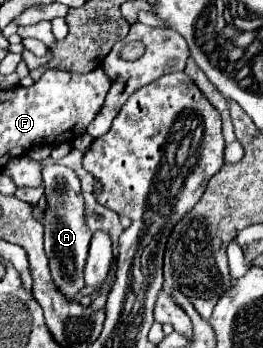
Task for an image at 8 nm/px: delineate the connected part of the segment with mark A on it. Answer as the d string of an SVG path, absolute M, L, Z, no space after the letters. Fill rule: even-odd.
M51 163L43 165L43 185L47 197L45 209L45 253L49 257L49 269L55 285L65 297L73 297L83 287L83 265L91 241L91 233L83 219L83 195L81 183L73 169Z

